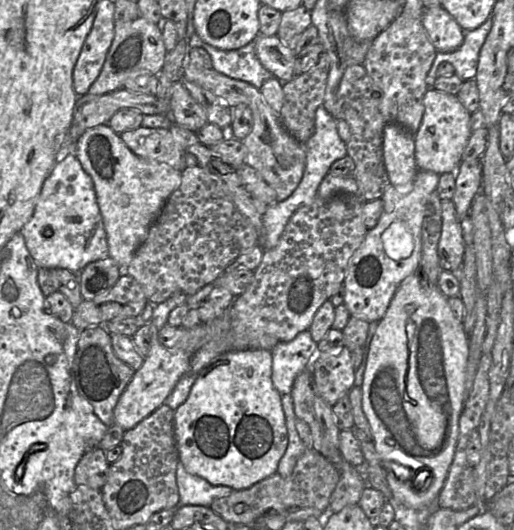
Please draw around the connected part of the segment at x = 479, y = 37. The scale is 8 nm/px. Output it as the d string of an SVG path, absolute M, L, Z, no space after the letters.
M491 16L478 28L465 31L462 45L451 52L437 51L433 64L428 72L426 82L428 88L433 87L437 78L437 68L442 62L450 62L455 73L463 80L475 79L482 45L491 30Z

